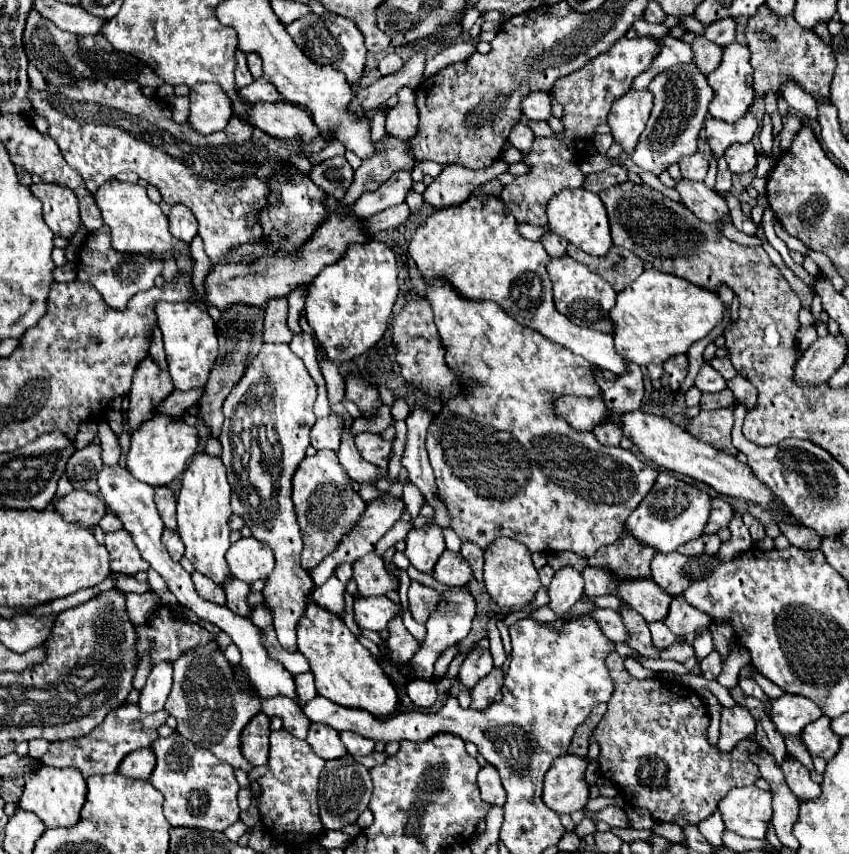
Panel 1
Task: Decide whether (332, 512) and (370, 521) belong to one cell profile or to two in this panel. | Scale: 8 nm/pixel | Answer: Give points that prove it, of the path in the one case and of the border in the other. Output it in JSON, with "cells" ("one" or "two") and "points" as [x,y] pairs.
{"cells":"two","points":[[332,553],[332,551],[336,550],[340,539],[343,539],[344,535],[347,535],[348,531],[353,529],[360,515],[364,514],[366,503]]}

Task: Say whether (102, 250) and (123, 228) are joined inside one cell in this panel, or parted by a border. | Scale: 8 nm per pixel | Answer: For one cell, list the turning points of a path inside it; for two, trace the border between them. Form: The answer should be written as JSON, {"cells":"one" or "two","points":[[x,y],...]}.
{"cells":"two","points":[[104,225],[107,225],[109,227],[111,244],[116,251],[129,252],[129,254],[150,254],[162,259]]}

